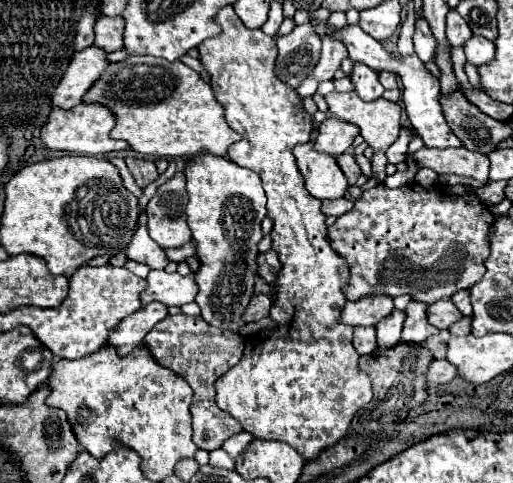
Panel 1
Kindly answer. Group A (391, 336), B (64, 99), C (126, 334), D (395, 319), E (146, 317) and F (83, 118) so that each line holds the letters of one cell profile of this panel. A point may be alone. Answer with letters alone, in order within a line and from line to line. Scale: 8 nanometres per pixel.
A D
B
C E
F

